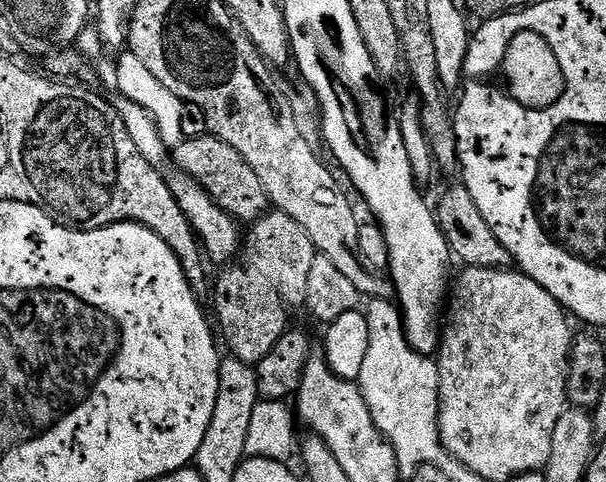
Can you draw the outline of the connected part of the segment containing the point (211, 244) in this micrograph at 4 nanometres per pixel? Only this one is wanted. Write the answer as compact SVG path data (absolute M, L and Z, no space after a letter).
M121 93L115 94L112 102L124 121L124 129L128 129L128 137L132 137L132 141L136 141L136 149L140 149L142 156L166 179L168 189L172 189L180 209L184 209L188 221L194 226L195 235L198 236L199 240L203 235L206 235L200 241L205 252L209 256L210 254L215 255L218 259L226 259L229 255L239 252L240 245L234 241L234 238L240 235L240 228L238 228L239 224L234 216L229 215L219 203L215 203L214 198L192 176L181 171L172 162L172 155L168 147L166 151L167 140L158 132L157 123L149 112Z

